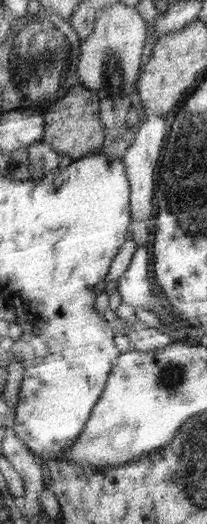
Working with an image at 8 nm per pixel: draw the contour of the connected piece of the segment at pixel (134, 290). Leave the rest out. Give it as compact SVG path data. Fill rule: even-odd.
M137 249L132 263L119 278L118 293L122 302L133 308L143 308L150 311L151 306L156 304L156 297L153 294L153 282L149 280L149 274L151 274L149 264L151 264L151 254Z

